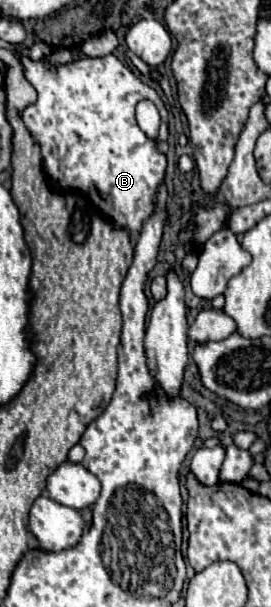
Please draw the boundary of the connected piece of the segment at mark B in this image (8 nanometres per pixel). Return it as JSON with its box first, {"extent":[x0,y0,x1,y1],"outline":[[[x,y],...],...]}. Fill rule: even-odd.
{"extent":[21,54,169,238],"outline":[[[113,54],[101,56],[101,58],[77,58],[69,64],[49,64],[47,58],[31,60],[21,58],[25,78],[33,88],[37,90],[35,104],[27,106],[21,114],[27,130],[41,146],[41,168],[49,180],[49,184],[57,192],[69,192],[79,190],[87,194],[87,198],[93,202],[93,206],[99,210],[99,214],[109,220],[115,228],[127,230],[131,238],[135,238],[143,222],[153,214],[155,210],[155,198],[157,188],[163,184],[165,170],[167,170],[167,156],[157,152],[155,140],[149,140],[143,130],[135,122],[135,106],[139,100],[149,98],[161,112],[161,128],[157,140],[167,140],[169,136],[169,124],[167,124],[167,110],[159,94],[143,84],[123,62],[119,62]]]}

